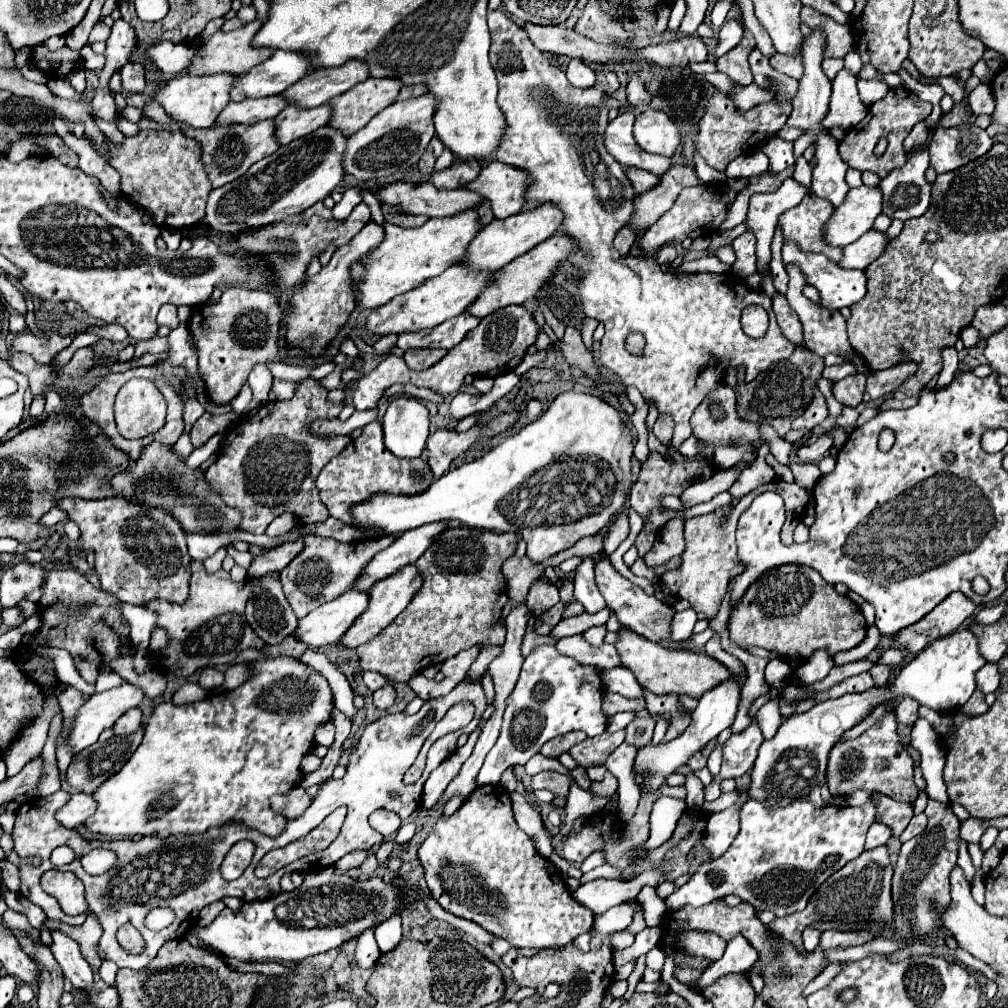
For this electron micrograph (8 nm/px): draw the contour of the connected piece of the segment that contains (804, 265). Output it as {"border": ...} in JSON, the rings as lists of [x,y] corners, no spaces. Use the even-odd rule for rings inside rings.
{"border":[[[785,244],[783,248],[783,262],[793,262],[793,264],[799,264],[799,268],[803,270],[803,274],[807,276],[807,282],[811,286],[815,286],[821,294],[821,306],[825,306],[827,310],[841,310],[845,306],[853,306],[855,302],[859,302],[865,294],[867,294],[867,280],[865,280],[865,274],[863,270],[845,270],[841,266],[837,266],[835,262],[827,260],[823,254],[805,254],[805,252],[799,252],[795,248],[795,244]],[[829,266],[835,266],[831,272],[829,272]]]}

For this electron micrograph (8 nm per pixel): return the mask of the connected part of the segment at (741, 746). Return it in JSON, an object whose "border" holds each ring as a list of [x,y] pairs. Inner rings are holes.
{"border":[[[753,722],[749,728],[745,728],[739,734],[733,734],[727,744],[723,746],[723,766],[721,774],[714,777],[714,781],[705,786],[705,801],[714,801],[717,799],[717,793],[721,794],[720,783],[724,779],[739,778],[747,770],[751,770],[751,764],[755,762],[757,748],[763,742],[759,726]]]}

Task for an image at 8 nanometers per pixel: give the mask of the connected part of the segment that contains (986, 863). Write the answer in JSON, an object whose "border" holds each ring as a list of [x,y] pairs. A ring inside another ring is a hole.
{"border":[[[989,848],[985,854],[983,854],[983,870],[989,872],[991,868],[995,868],[1001,860],[1001,852],[997,848]]]}

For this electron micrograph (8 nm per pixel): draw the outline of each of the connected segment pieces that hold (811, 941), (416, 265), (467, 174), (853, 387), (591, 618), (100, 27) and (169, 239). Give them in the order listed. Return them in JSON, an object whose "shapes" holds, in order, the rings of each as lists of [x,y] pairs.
{"shapes":[[[[805,928],[803,930],[803,946],[805,946],[807,952],[813,952],[817,948],[819,936],[821,936],[821,932],[815,930],[815,928]]],[[[367,188],[361,190],[361,198],[371,208],[371,214],[373,214],[371,220],[385,226],[385,240],[381,242],[379,248],[375,248],[375,252],[365,262],[367,272],[363,280],[357,284],[361,292],[359,304],[365,308],[383,306],[387,304],[387,300],[393,300],[395,296],[409,292],[411,288],[417,288],[425,280],[443,274],[451,264],[457,264],[459,260],[463,260],[469,248],[469,242],[483,230],[477,208],[461,210],[445,218],[429,218],[419,228],[401,228],[395,224],[387,224],[383,220],[383,214],[379,214],[379,200],[375,198],[371,190]]],[[[459,160],[443,170],[443,172],[433,172],[431,176],[431,184],[439,190],[455,190],[455,188],[463,188],[465,184],[473,182],[479,176],[479,168],[481,164],[459,164]]],[[[855,374],[847,376],[843,380],[837,380],[833,384],[833,396],[843,404],[843,406],[857,406],[863,400],[865,392],[865,374]]],[[[603,608],[603,610],[597,612],[597,614],[587,614],[587,612],[583,612],[583,614],[575,616],[575,618],[563,618],[563,620],[559,620],[559,624],[549,632],[549,636],[555,638],[555,640],[559,640],[559,638],[563,638],[563,636],[581,634],[581,632],[587,630],[589,626],[605,624],[605,622],[611,618],[611,614],[613,614],[611,608]]],[[[97,22],[91,30],[91,36],[89,36],[89,44],[93,42],[99,42],[99,40],[107,40],[109,38],[109,26],[105,22]]],[[[161,228],[161,236],[163,236],[167,248],[171,248],[171,250],[177,250],[179,242],[183,238],[183,234],[179,230],[173,230],[173,228]]]]}

